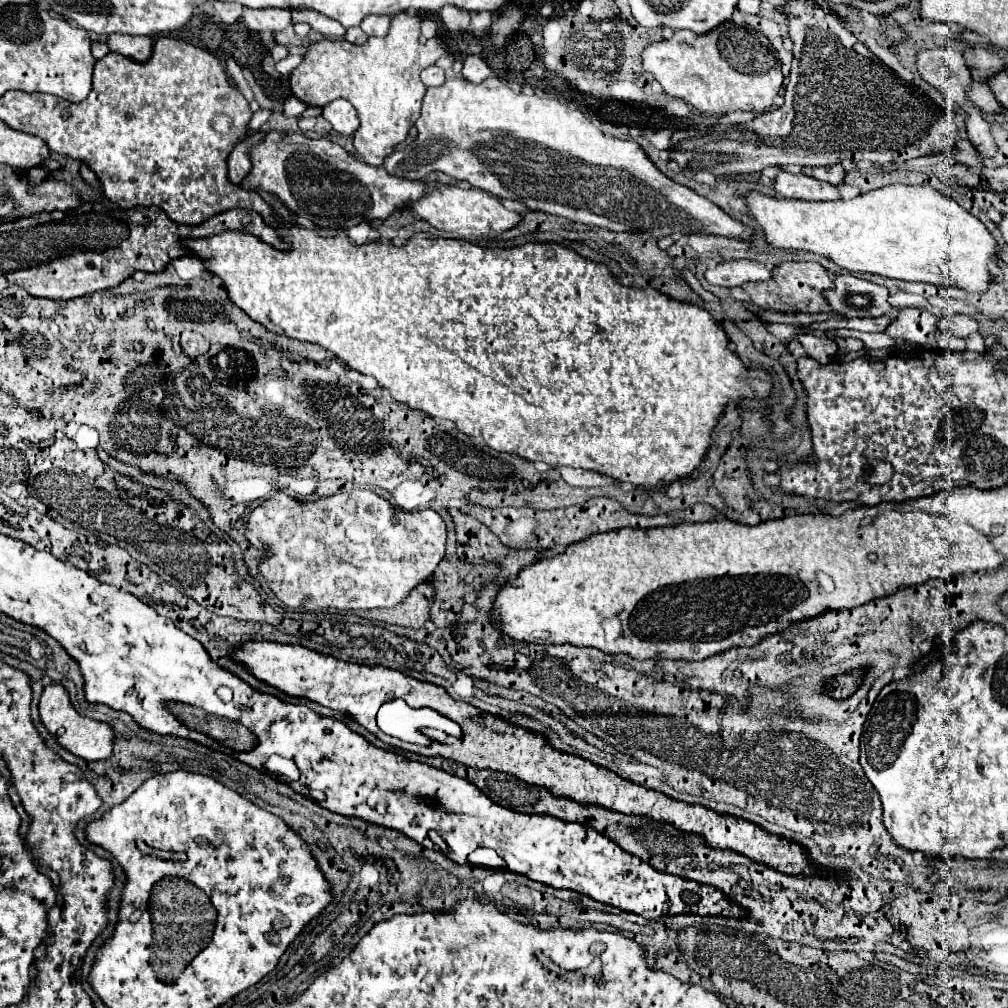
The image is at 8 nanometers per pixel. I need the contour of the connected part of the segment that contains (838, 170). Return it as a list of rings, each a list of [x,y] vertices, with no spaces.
[[[834,164],[834,166],[818,166],[818,168],[812,168],[812,166],[806,166],[802,170],[806,176],[812,176],[816,180],[824,180],[828,184],[842,184],[844,180],[844,168],[840,164]]]

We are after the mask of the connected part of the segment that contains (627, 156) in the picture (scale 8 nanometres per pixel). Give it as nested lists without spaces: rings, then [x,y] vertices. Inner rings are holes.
[[[456,78],[446,80],[438,88],[428,88],[416,128],[416,140],[406,146],[402,154],[390,154],[384,160],[382,166],[388,174],[406,180],[422,180],[430,172],[444,172],[496,198],[518,200],[530,210],[564,216],[612,232],[648,232],[656,238],[670,234],[712,234],[740,240],[748,240],[754,234],[750,226],[734,220],[708,198],[666,178],[636,142],[604,136],[580,110],[556,98],[540,98],[524,92],[516,94],[498,78],[488,78],[482,84]]]

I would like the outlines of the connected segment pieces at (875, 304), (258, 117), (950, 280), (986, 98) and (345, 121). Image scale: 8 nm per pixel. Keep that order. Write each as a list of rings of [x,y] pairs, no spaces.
[[[852,274],[836,276],[836,288],[828,290],[826,298],[834,312],[846,318],[876,318],[892,314],[888,290]]]
[[[260,108],[258,112],[254,112],[254,114],[252,114],[252,118],[250,118],[250,124],[248,124],[250,132],[252,132],[252,134],[256,134],[256,132],[260,130],[260,126],[262,126],[262,124],[264,124],[264,122],[266,122],[271,115],[272,111],[262,110],[262,108]]]
[[[882,186],[854,200],[834,202],[804,202],[804,200],[780,200],[758,192],[746,196],[746,208],[750,216],[764,230],[766,240],[774,248],[784,250],[808,250],[830,258],[840,268],[860,274],[876,274],[884,278],[896,278],[904,282],[926,282],[940,288],[956,286],[966,292],[984,292],[994,276],[990,264],[998,260],[998,244],[988,228],[960,204],[940,194],[930,186]]]
[[[974,82],[970,88],[972,88],[972,90],[968,92],[970,102],[972,102],[974,106],[978,106],[984,114],[996,116],[998,110],[1000,110],[1000,104],[998,104],[998,100],[994,98],[992,90],[988,88],[988,84],[984,84],[984,82]]]
[[[334,100],[328,106],[324,106],[324,118],[332,124],[332,128],[338,134],[344,136],[352,136],[360,126],[356,108],[348,100]]]

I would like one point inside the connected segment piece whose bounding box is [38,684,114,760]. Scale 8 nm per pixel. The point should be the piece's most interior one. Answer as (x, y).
(88, 739)

